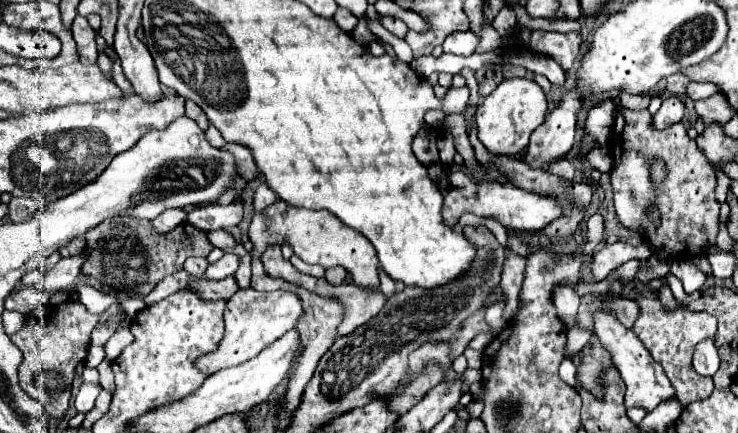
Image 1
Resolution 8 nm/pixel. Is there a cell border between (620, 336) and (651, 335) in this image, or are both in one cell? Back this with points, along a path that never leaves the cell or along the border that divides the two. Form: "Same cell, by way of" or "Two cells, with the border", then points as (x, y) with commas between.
Two cells, with the border (632, 329), (637, 338), (643, 342), (646, 349), (651, 353), (651, 358), (662, 366), (667, 378), (669, 378), (673, 388), (676, 390), (676, 398)

